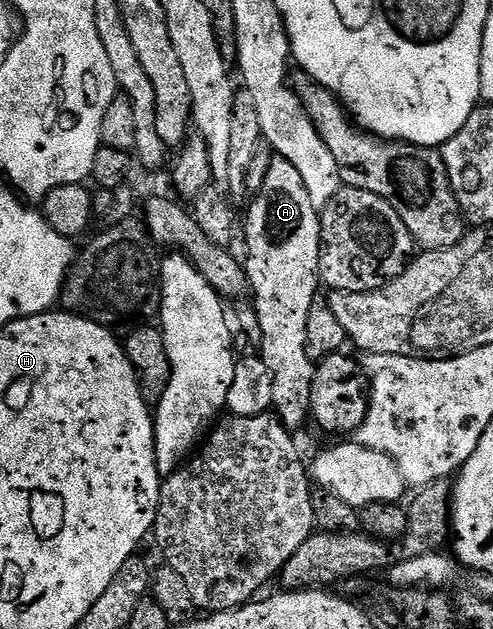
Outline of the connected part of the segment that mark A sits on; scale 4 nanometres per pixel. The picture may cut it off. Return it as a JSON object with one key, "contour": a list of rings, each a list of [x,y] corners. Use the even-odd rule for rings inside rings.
{"contour":[[[274,157],[270,168],[263,177],[261,191],[252,196],[253,204],[249,212],[243,215],[243,243],[249,256],[243,259],[248,290],[253,291],[251,306],[257,312],[262,341],[259,356],[265,363],[272,377],[271,397],[272,410],[282,426],[290,433],[304,425],[310,418],[309,402],[313,388],[314,360],[307,357],[307,313],[311,313],[313,300],[318,298],[319,291],[319,257],[321,256],[321,217],[319,208],[311,205],[311,197],[303,185],[303,177],[295,173],[295,165],[283,157]]]}

